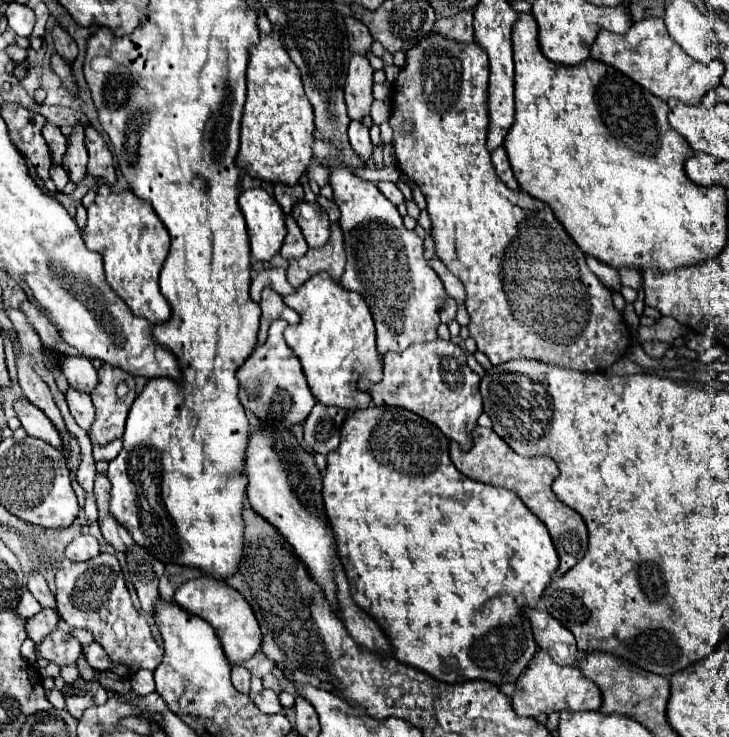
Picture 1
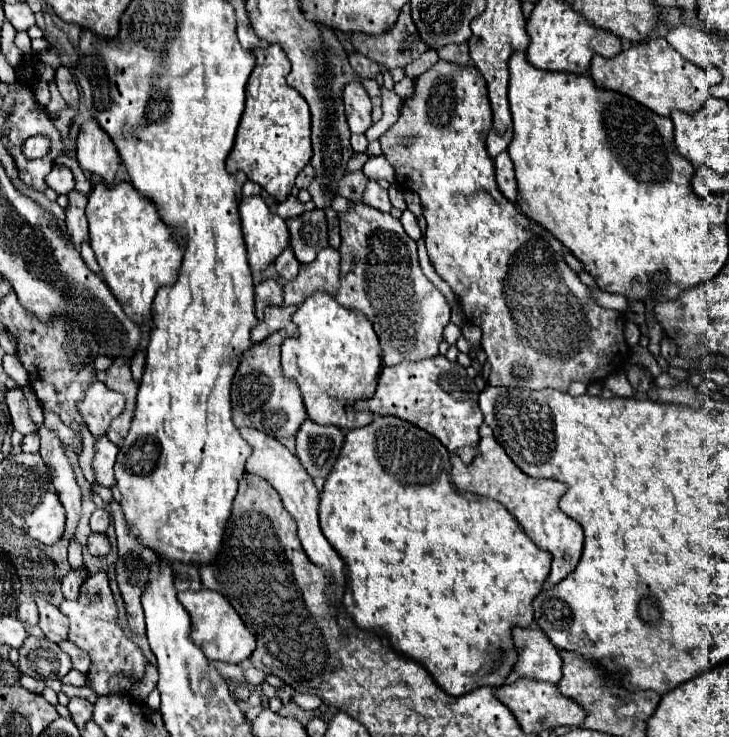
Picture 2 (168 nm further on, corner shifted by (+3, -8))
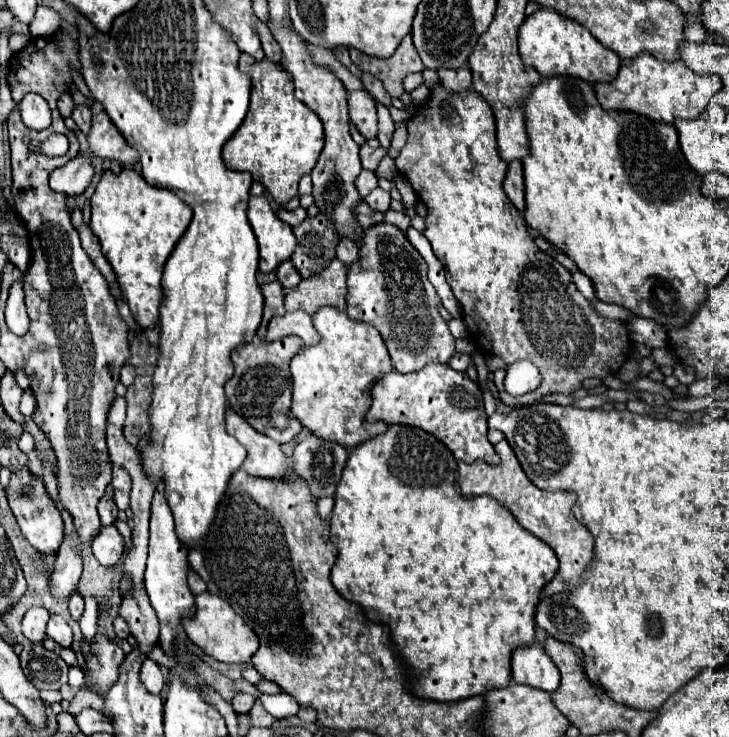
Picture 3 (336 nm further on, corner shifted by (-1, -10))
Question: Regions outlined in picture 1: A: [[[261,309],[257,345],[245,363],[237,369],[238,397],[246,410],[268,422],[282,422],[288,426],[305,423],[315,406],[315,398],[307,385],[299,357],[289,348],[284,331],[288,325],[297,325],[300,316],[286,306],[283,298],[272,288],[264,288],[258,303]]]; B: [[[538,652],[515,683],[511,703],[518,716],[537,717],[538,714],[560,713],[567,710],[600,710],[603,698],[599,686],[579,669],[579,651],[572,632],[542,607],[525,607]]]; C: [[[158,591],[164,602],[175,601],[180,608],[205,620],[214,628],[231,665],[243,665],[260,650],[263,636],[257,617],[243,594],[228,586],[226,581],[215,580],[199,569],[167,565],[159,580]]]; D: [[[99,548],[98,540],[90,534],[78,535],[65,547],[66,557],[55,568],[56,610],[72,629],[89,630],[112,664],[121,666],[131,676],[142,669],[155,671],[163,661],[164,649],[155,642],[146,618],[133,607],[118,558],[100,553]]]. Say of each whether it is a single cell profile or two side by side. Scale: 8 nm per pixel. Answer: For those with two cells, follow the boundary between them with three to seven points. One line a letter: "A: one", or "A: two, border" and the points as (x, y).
A: two, border (288, 324), (283, 318), (276, 319), (268, 327), (266, 340), (257, 345)
B: two, border (538, 649), (543, 648), (561, 665), (575, 663)
C: two, border (204, 575), (185, 581), (174, 592), (173, 600)
D: two, border (100, 553), (82, 561), (66, 558)

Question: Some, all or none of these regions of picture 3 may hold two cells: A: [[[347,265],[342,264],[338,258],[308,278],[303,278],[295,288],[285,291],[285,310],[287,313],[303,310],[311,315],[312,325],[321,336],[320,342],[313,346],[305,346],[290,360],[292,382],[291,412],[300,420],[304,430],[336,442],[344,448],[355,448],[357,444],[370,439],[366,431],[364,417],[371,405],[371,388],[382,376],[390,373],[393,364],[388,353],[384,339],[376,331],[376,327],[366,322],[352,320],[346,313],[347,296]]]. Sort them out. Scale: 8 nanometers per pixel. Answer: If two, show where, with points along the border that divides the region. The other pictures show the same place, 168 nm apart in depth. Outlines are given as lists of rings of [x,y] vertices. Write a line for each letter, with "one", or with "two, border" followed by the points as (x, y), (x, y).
A: two, border (344, 311), (332, 305), (322, 305), (311, 315)

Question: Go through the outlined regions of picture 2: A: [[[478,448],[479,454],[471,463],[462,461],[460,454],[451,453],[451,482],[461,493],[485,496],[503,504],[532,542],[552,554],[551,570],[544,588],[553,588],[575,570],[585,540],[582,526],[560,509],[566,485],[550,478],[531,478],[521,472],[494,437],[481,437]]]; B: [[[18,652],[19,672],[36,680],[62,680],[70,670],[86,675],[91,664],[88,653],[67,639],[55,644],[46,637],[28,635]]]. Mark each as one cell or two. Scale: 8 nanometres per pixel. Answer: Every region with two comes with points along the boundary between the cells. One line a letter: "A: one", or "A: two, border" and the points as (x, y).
A: one
B: two, border (58, 644), (57, 646), (69, 658), (73, 669)

